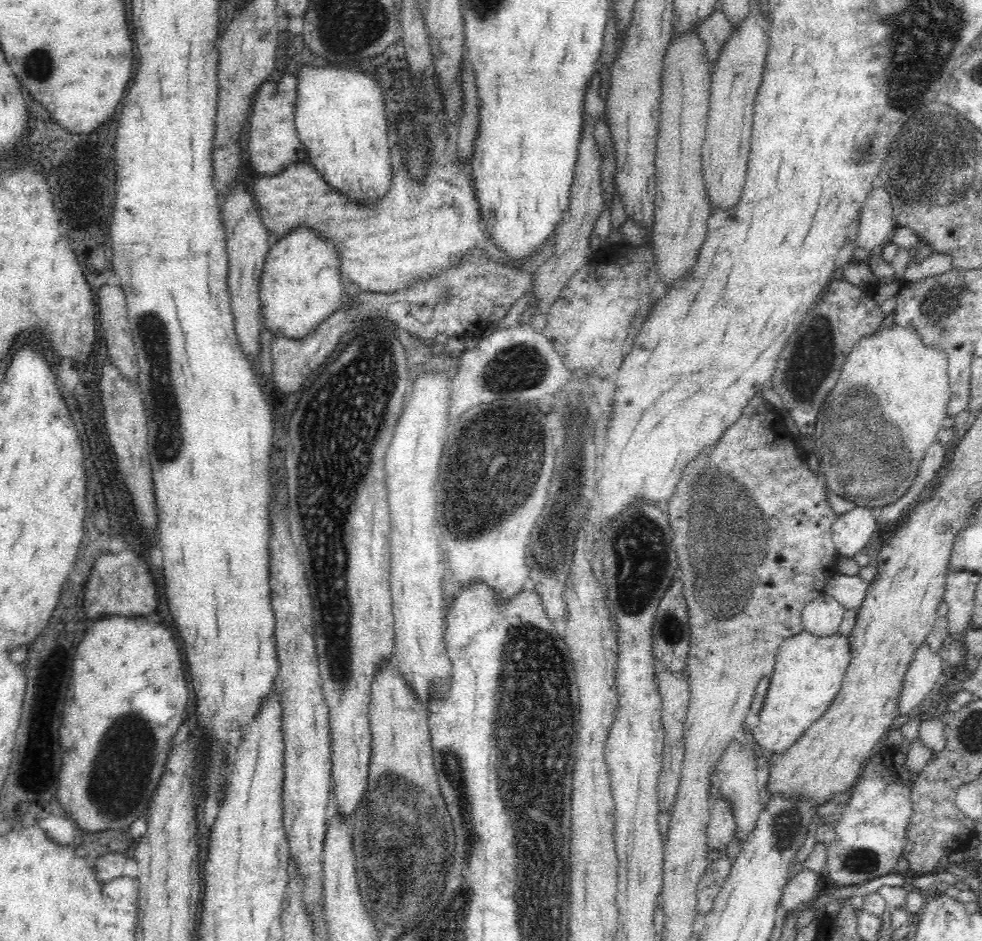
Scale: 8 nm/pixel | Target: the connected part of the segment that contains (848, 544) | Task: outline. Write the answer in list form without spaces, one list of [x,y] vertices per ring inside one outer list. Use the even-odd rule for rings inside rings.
[[[855,507],[837,515],[832,525],[832,541],[838,556],[848,557],[862,552],[876,532],[877,524],[868,507]]]

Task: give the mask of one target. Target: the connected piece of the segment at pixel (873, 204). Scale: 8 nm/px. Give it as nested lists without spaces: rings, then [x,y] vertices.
[[[874,187],[859,212],[856,244],[866,250],[880,249],[890,241],[894,228],[892,201],[885,187]]]

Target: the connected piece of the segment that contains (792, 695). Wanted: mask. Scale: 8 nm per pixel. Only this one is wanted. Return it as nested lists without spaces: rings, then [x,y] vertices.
[[[800,631],[795,636],[785,639],[778,649],[774,664],[774,672],[770,678],[770,686],[760,710],[758,724],[752,729],[752,735],[766,755],[781,753],[788,750],[816,722],[832,704],[842,686],[844,674],[850,664],[850,644],[845,634],[836,633],[832,636],[815,636],[808,631]]]

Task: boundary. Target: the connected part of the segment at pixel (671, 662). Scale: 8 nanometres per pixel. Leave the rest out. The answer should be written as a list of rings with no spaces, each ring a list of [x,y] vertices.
[[[674,580],[672,586],[664,592],[658,610],[654,614],[654,626],[652,626],[652,635],[654,638],[654,654],[661,668],[668,672],[678,674],[687,667],[687,658],[691,646],[691,628],[689,627],[689,612],[687,600],[682,594],[682,584],[680,580]]]

